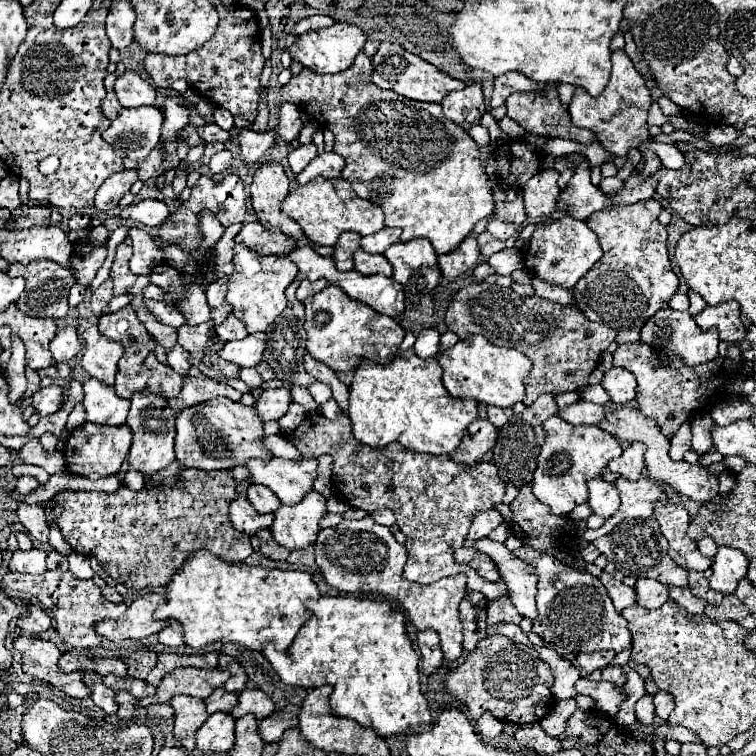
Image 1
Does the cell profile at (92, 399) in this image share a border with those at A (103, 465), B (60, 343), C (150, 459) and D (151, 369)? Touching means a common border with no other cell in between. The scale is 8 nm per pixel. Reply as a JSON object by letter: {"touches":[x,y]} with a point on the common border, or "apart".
{"A":{"touches":[104,424]},"B":"apart","C":{"touches":[127,411]},"D":{"touches":[119,395]}}

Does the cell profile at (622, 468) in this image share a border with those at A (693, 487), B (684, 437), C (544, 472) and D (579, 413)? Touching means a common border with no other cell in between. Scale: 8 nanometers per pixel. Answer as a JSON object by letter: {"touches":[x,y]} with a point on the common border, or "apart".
{"A":{"touches":[645,450]},"B":"apart","C":{"touches":[615,459]},"D":"apart"}

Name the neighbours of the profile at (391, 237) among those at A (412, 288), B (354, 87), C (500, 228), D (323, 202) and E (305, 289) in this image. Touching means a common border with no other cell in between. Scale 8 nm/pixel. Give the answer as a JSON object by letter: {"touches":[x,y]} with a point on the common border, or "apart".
{"A":{"touches":[390,246]},"B":{"touches":[398,227]},"C":"apart","D":{"touches":[373,233]},"E":"apart"}

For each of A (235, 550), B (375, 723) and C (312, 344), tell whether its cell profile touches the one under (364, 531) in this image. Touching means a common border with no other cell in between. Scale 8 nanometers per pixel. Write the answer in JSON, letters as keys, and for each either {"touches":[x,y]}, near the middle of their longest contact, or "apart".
{"A":"apart","B":{"touches":[377,599]},"C":"apart"}

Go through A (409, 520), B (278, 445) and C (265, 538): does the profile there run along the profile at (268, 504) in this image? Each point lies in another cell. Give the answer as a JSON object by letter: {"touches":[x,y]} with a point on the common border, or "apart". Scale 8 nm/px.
{"A":"apart","B":"apart","C":"apart"}

